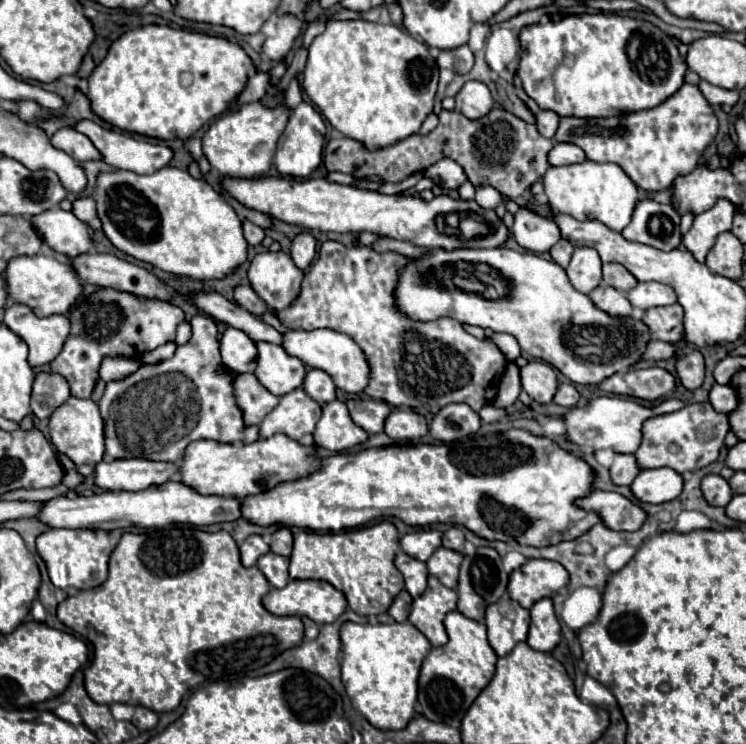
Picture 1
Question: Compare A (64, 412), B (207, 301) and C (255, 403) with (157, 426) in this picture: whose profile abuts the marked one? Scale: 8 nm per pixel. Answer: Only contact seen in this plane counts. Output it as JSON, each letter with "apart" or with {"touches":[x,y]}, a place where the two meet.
{"A":{"touches":[103,426]},"B":{"touches":[210,316]},"C":{"touches":[237,401]}}

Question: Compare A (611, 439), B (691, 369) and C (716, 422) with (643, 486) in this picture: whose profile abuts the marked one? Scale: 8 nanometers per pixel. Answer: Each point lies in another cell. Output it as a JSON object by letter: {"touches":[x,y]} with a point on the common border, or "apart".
{"A":"apart","B":"apart","C":{"touches":[665,466]}}

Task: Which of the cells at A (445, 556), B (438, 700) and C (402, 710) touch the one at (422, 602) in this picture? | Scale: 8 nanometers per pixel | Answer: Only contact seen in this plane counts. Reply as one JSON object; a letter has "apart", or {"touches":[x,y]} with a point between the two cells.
{"A":{"touches":[441,581]},"B":{"touches":[444,629]},"C":{"touches":[420,632]}}

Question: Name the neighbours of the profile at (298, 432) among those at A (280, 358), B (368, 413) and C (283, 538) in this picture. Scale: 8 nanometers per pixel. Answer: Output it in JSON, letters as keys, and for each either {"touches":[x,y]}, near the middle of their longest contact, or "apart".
{"A":{"touches":[291,391]},"B":"apart","C":"apart"}

